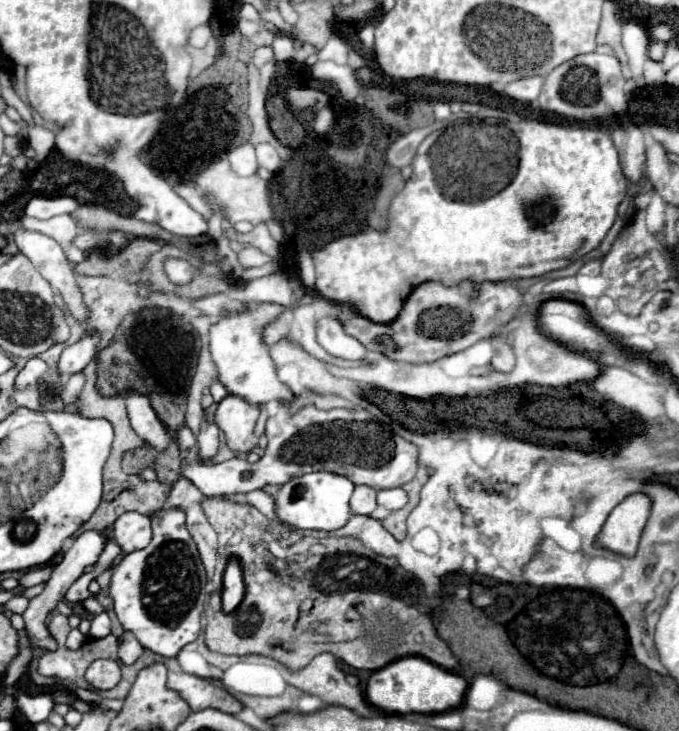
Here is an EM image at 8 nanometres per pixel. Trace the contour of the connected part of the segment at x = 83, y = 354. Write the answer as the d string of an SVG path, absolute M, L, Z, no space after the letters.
M86 335L76 345L68 345L58 361L58 373L60 375L74 375L84 371L84 367L90 363L90 359L96 355L98 335Z

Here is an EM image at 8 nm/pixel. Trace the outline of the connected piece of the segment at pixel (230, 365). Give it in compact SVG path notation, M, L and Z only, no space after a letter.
M246 303L240 313L222 315L210 327L210 353L218 367L220 381L232 395L240 395L254 405L262 405L268 401L294 401L294 393L288 385L284 385L276 377L276 365L268 353L268 345L264 343L264 329L274 323L286 311L280 303Z

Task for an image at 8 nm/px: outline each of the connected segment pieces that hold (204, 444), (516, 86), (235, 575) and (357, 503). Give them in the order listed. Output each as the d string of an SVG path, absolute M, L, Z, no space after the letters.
M210 405L206 411L204 411L204 419L202 419L202 425L200 425L200 433L198 433L198 457L200 459L212 459L218 451L218 425L214 421L214 415L216 415L216 409L218 405Z
M526 77L526 79L518 79L518 81L512 81L504 87L504 93L514 99L514 101L520 101L520 103L530 103L534 101L538 95L540 95L540 89L542 89L542 81L544 77Z
M232 559L224 573L224 585L222 585L222 607L226 613L234 611L244 597L244 581L242 581L242 569L236 559Z
M358 485L354 489L352 499L350 499L350 507L358 515L370 515L376 509L376 489L366 487L366 485Z

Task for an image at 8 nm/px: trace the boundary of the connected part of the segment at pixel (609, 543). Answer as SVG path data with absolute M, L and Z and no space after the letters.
M642 491L628 495L608 515L602 531L596 537L596 547L608 549L624 557L634 557L642 531L646 527L646 519L650 517L650 507L650 495Z

